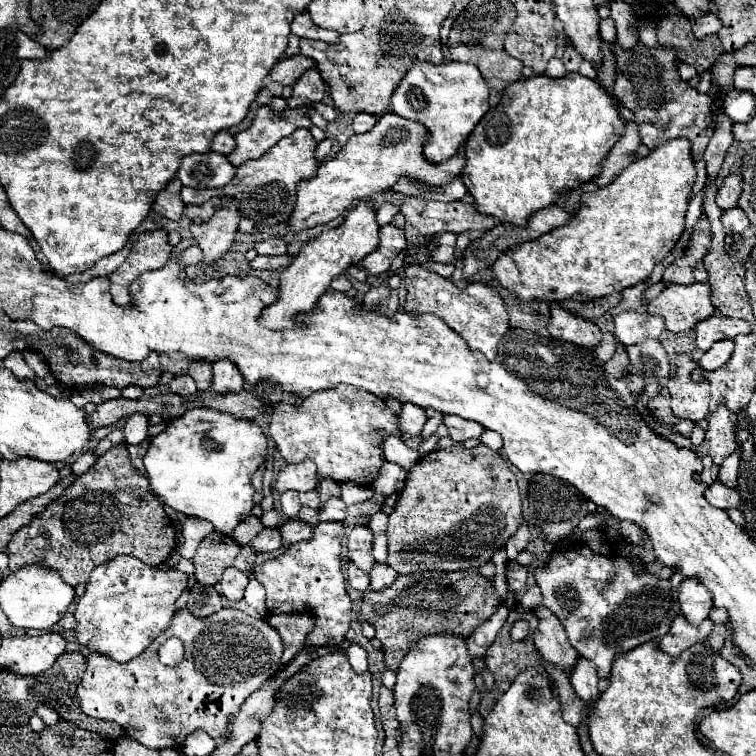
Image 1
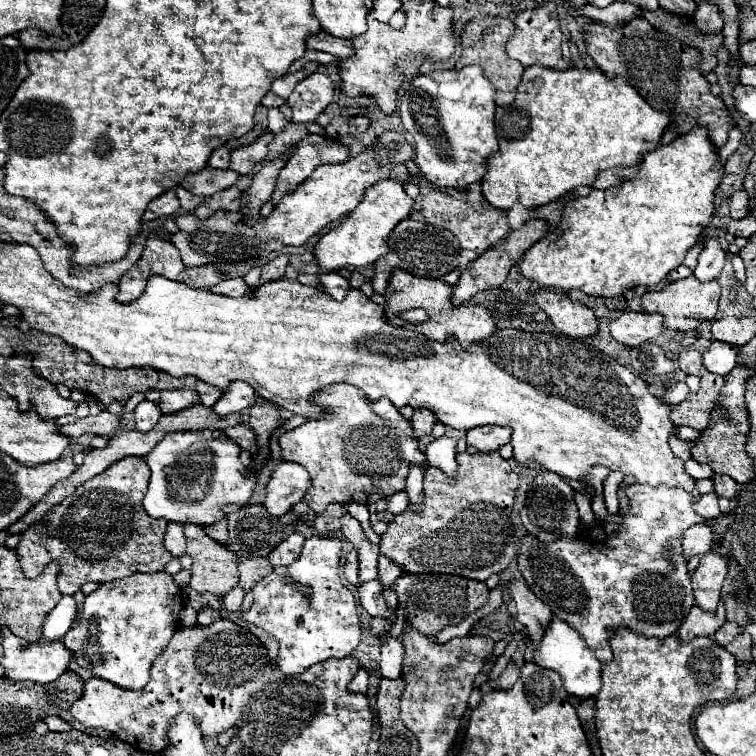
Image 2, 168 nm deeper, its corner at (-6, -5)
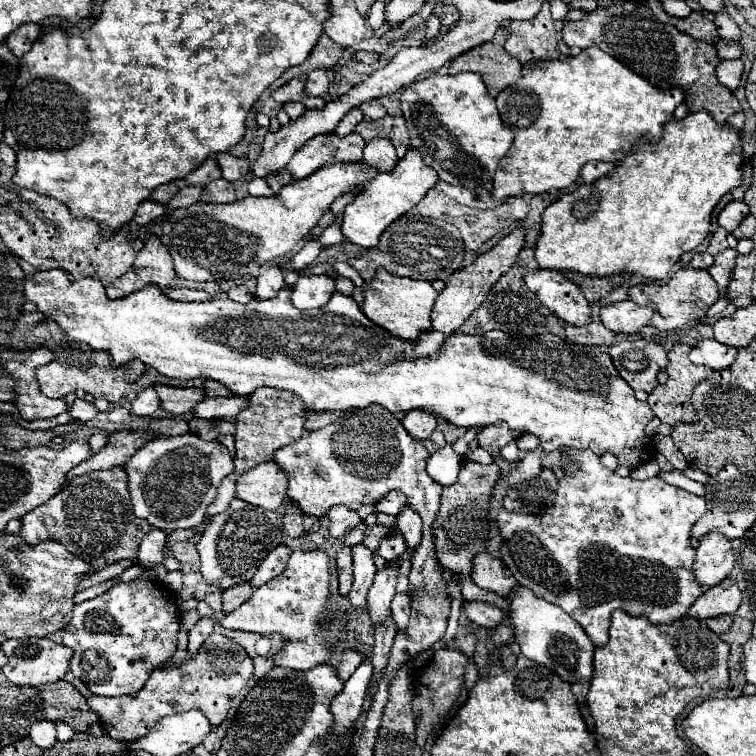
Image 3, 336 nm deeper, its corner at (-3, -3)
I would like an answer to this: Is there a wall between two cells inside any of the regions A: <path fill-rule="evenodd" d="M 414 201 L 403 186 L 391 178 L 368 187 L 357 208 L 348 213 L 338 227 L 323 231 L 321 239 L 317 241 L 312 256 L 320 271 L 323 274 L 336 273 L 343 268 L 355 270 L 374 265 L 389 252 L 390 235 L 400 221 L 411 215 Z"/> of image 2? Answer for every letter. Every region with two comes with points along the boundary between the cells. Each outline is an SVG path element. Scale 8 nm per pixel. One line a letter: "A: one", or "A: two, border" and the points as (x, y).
A: one

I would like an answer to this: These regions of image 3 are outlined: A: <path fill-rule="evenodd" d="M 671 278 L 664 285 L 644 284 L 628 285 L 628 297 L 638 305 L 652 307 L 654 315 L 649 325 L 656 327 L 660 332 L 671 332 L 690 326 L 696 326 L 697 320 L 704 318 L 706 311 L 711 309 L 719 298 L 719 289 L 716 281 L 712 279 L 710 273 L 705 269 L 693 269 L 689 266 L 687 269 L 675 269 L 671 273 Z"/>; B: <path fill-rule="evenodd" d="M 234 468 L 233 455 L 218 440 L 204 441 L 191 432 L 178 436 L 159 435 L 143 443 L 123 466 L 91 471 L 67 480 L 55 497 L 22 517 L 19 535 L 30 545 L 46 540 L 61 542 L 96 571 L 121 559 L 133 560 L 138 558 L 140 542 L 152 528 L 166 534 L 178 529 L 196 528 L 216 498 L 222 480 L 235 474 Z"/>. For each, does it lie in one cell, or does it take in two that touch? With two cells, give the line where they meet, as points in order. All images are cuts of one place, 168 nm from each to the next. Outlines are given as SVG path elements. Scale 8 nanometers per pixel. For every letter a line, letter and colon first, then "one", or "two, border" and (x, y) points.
A: one
B: two, border (123, 466), (122, 468), (127, 476), (126, 487), (131, 499), (132, 511), (152, 527)

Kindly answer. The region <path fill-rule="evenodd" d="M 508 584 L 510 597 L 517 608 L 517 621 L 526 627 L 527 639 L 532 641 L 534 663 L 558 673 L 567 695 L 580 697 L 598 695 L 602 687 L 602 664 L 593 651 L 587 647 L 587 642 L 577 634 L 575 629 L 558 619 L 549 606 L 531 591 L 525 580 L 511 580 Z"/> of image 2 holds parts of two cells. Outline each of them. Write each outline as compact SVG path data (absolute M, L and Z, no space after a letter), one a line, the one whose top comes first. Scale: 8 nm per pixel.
M511 580L508 584L510 597L517 608L517 621L526 627L527 639L532 641L533 648L538 648L545 630L553 623L556 615L531 591L525 580Z
M555 617L553 623L545 630L539 647L534 648L533 657L534 663L539 667L551 669L560 675L567 695L580 697L598 695L602 687L602 664L577 631L558 617Z

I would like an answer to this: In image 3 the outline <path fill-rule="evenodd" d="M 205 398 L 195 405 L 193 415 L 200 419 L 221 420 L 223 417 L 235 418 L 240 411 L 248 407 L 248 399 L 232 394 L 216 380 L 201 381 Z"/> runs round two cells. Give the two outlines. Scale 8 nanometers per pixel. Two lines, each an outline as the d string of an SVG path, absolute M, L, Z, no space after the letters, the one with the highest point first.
M203 380L201 381L201 385L205 392L205 398L229 397L229 395L232 395L230 389L225 388L225 385L220 384L216 380Z
M236 394L229 397L204 398L193 410L200 419L221 420L223 417L235 418L240 411L248 407L248 399Z

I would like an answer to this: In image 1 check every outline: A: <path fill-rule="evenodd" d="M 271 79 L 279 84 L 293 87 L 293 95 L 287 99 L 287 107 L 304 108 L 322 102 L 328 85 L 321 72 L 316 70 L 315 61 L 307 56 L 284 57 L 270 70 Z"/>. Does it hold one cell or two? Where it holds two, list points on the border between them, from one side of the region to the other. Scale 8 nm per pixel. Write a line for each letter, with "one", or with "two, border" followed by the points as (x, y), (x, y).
A: two, border (315, 67), (309, 67), (292, 86)

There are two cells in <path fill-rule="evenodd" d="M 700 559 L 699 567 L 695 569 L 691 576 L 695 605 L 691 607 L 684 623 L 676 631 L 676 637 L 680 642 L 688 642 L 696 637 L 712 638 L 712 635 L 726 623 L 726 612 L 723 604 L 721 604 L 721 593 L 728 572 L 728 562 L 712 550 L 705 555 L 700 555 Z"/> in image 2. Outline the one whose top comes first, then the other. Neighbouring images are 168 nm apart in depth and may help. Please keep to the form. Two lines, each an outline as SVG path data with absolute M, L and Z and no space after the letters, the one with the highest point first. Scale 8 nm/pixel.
M718 553L700 555L699 567L692 573L692 590L695 605L705 611L716 611L721 604L721 593L728 572L728 562Z
M719 604L716 611L708 612L693 605L687 614L684 623L676 631L676 637L680 642L688 642L696 637L709 637L726 623L726 612L723 604Z

